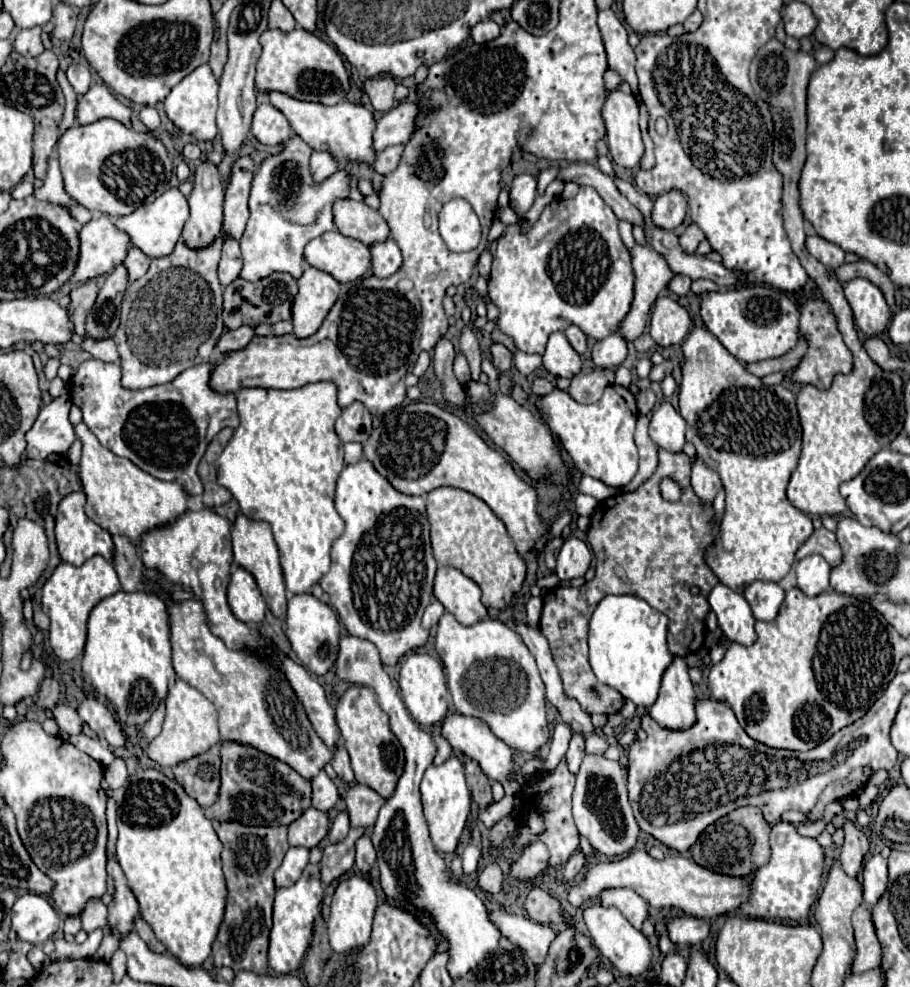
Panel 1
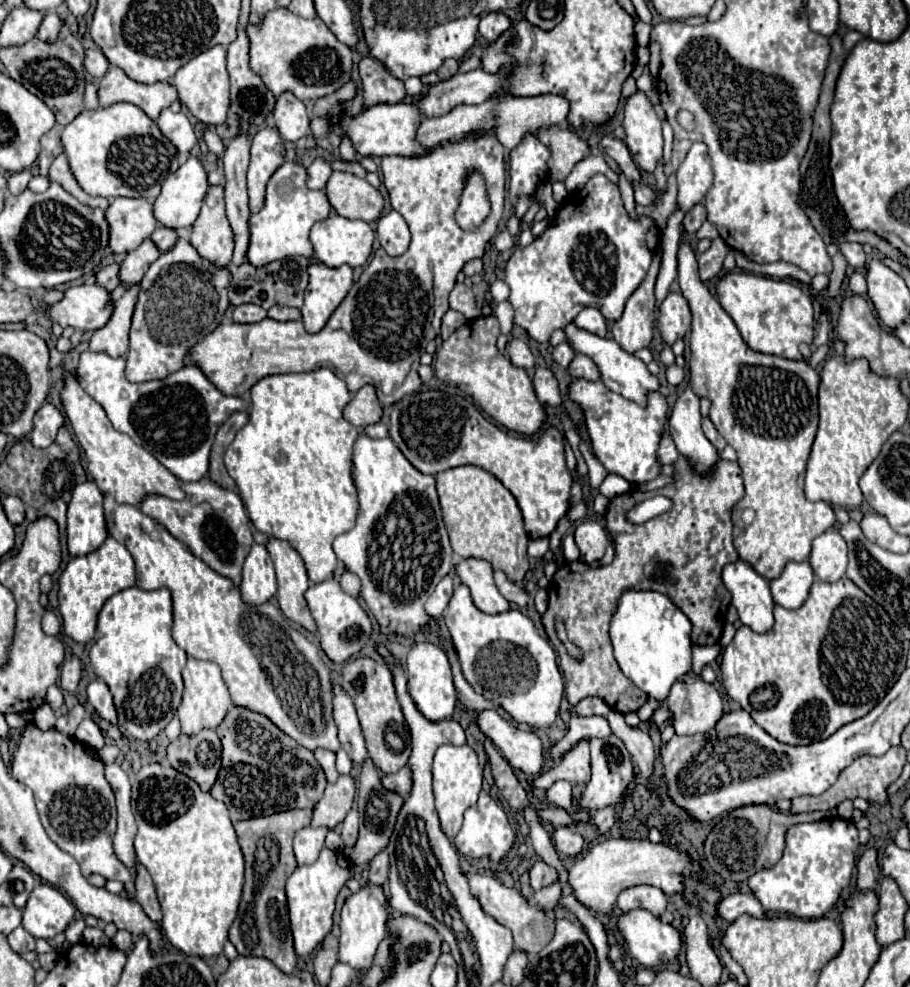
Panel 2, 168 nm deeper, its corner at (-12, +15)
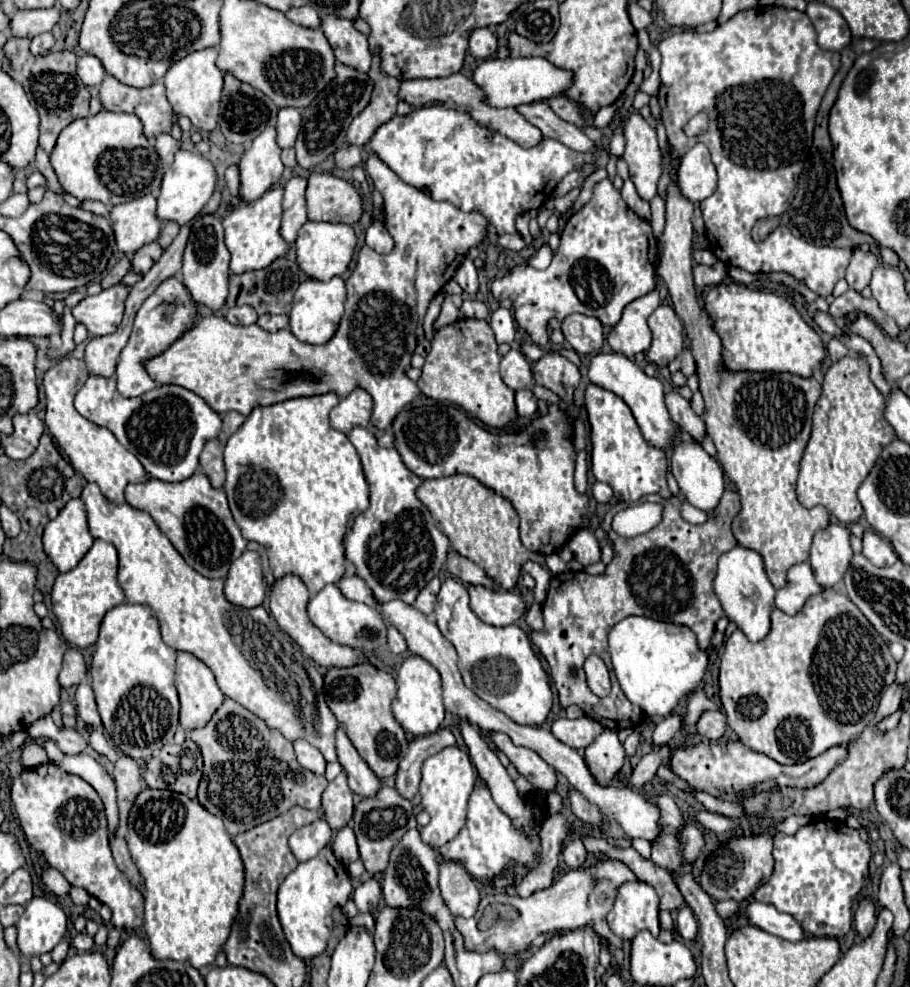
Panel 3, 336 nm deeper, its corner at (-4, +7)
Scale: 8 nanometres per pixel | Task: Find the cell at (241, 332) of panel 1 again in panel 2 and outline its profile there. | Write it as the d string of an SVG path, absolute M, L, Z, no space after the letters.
M242 304L242 306L236 306L234 310L234 322L238 324L254 324L264 320L266 316L268 316L266 310L256 304Z

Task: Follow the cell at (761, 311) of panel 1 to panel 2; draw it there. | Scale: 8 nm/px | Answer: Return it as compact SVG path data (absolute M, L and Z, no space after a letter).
M734 270L718 280L716 296L720 306L730 314L730 318L738 326L744 342L756 352L802 360L798 346L802 342L810 344L814 340L816 320L812 300L792 282Z

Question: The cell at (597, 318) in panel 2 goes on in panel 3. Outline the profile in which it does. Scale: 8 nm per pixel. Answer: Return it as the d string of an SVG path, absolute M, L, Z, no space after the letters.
M570 314L562 320L562 332L566 342L580 354L596 354L604 344L602 324L596 318L584 314Z

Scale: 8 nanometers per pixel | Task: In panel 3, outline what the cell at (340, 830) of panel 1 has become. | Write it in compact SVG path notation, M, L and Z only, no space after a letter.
M350 826L342 828L340 832L336 832L334 836L334 842L332 842L332 850L336 852L336 858L348 866L350 862L358 860L360 858L360 852L358 852L358 844L356 844L356 836L354 836L354 830Z

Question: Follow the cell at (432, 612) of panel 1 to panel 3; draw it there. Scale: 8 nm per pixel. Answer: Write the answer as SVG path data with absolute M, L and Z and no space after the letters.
M434 576L434 578L420 590L418 598L414 600L414 606L416 606L420 612L424 612L426 616L432 616L438 592L440 592L440 580L438 580L438 576Z

